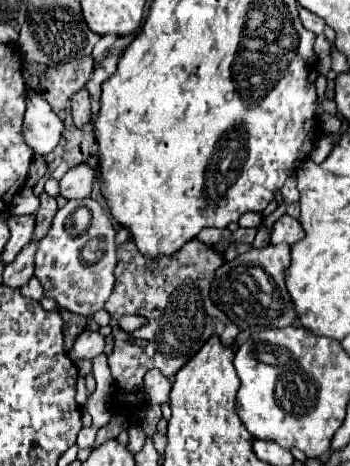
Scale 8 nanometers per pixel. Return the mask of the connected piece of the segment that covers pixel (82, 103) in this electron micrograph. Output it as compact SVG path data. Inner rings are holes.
M85 87L81 89L81 93L75 93L75 97L71 97L71 115L73 115L73 121L79 129L83 129L91 121L89 93Z

